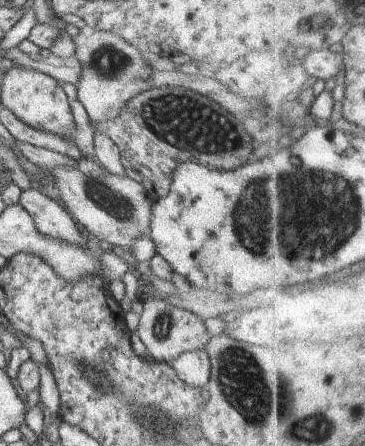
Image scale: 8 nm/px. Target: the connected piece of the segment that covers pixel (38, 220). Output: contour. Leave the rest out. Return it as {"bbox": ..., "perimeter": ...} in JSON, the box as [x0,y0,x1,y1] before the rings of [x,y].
{"bbox":[18,187,87,247],"perimeter":[[[30,187],[20,192],[18,204],[30,215],[34,227],[43,236],[60,240],[66,244],[87,247],[71,215],[53,198],[49,198],[40,190]]]}

